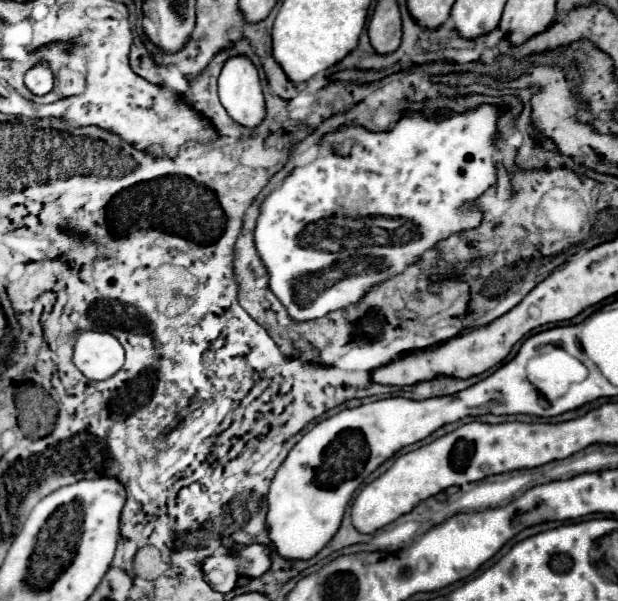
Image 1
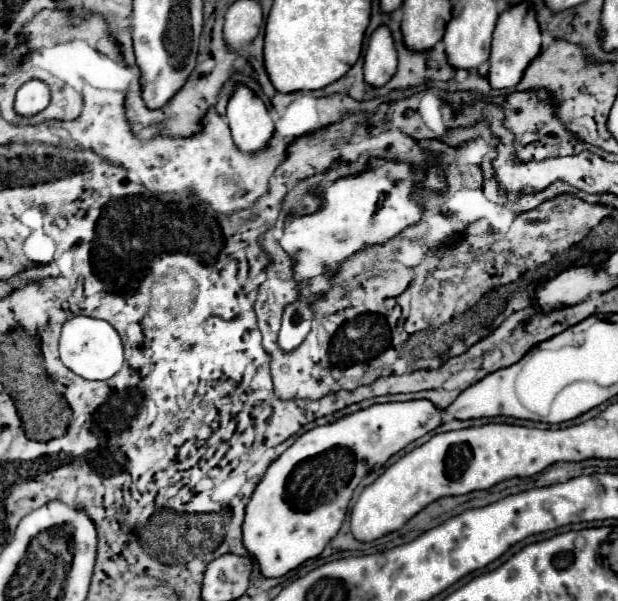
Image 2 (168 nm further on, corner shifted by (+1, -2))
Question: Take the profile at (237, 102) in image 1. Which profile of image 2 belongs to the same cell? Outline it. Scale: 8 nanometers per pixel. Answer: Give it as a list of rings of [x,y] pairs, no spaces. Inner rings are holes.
[[[243,82],[235,84],[235,90],[227,102],[227,120],[233,140],[243,152],[261,150],[273,136],[273,120],[267,106]]]

